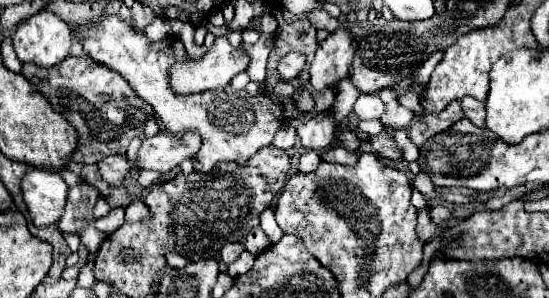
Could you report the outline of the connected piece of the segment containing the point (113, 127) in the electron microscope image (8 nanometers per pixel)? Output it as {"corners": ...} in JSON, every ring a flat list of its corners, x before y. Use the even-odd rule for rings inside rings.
{"corners":[[67,56,61,64,51,68,27,62,23,64,21,74,33,82,45,98,49,98,53,110,69,120,81,136,81,146,77,148,77,154,73,154,73,162,101,162,111,154,125,154,133,138,145,140,159,134,159,122,153,108,145,100,137,98,117,72,93,62,89,56]]}

